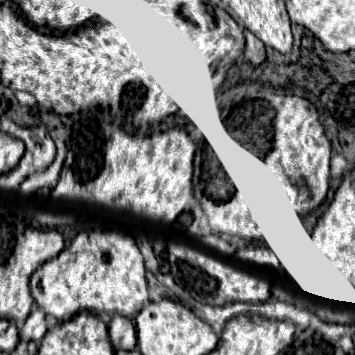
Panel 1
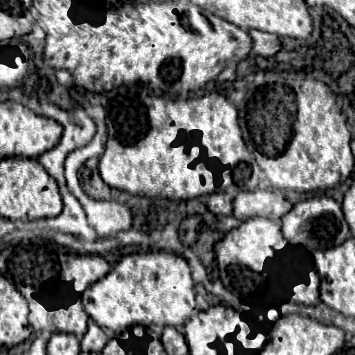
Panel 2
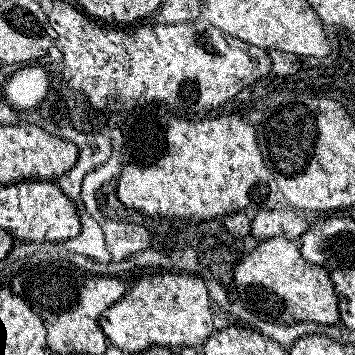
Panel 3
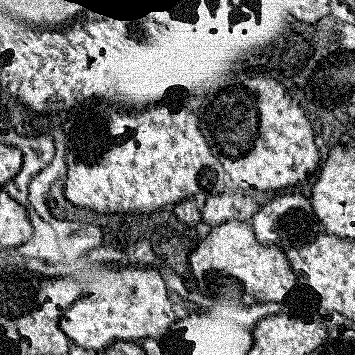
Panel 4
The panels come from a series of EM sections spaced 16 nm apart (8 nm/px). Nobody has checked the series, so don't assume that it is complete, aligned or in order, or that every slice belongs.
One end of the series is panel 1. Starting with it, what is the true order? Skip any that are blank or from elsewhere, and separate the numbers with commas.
1, 2, 3, 4

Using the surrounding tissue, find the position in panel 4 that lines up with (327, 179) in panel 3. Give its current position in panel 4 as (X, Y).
(272, 158)

